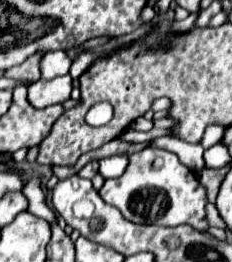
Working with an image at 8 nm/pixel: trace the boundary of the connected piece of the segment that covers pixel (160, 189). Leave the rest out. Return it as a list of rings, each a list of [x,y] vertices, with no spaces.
[[[144,148],[128,158],[128,168],[120,178],[106,180],[100,188],[100,196],[106,204],[116,206],[130,222],[178,226],[190,224],[196,230],[206,230],[206,190],[198,182],[194,170],[184,166],[176,154],[160,148]]]

